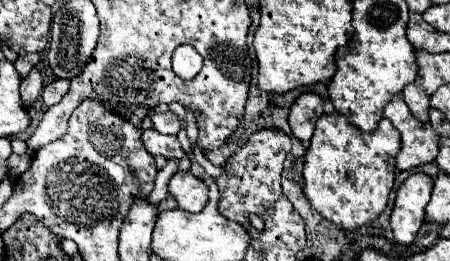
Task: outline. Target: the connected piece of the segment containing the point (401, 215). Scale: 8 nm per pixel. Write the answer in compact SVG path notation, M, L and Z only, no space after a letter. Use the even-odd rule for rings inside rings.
M416 172L408 176L396 192L396 202L392 210L392 232L396 242L410 244L422 222L424 222L424 208L432 194L432 178L428 174Z

